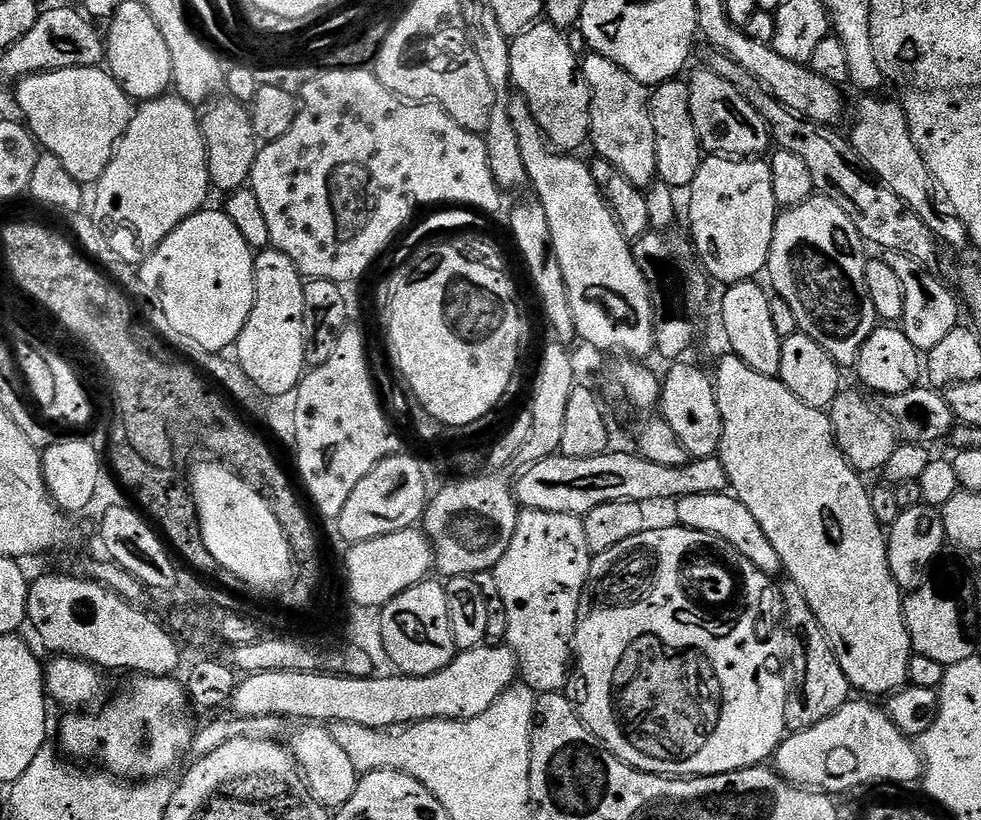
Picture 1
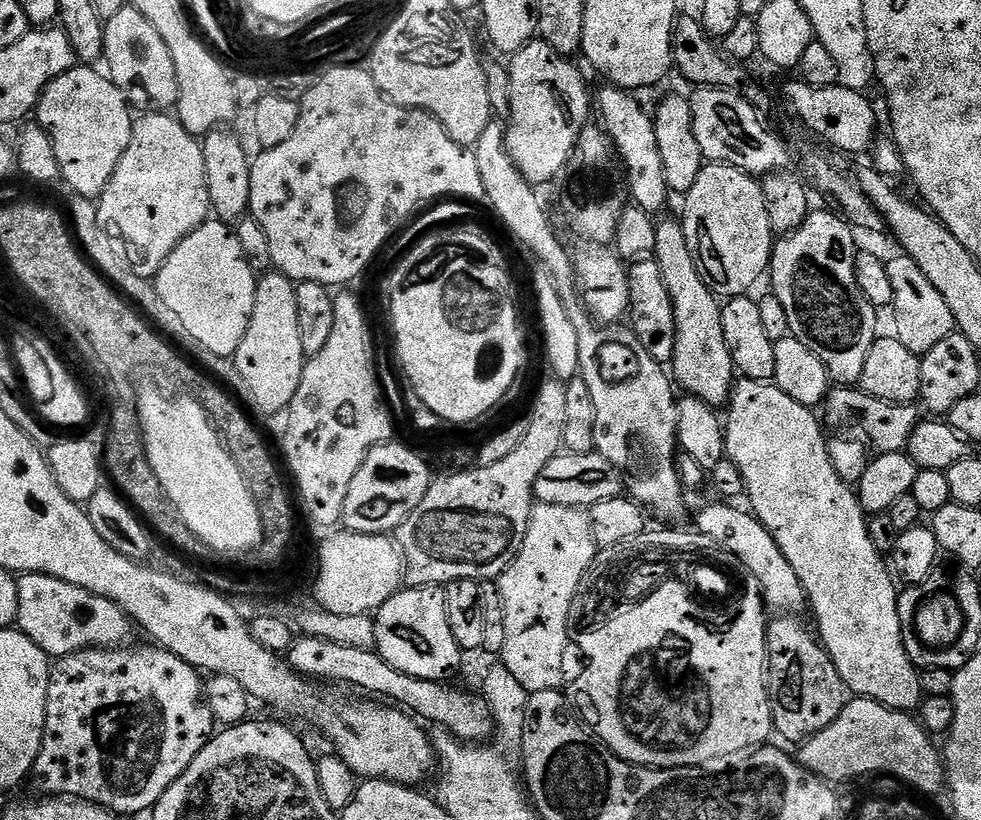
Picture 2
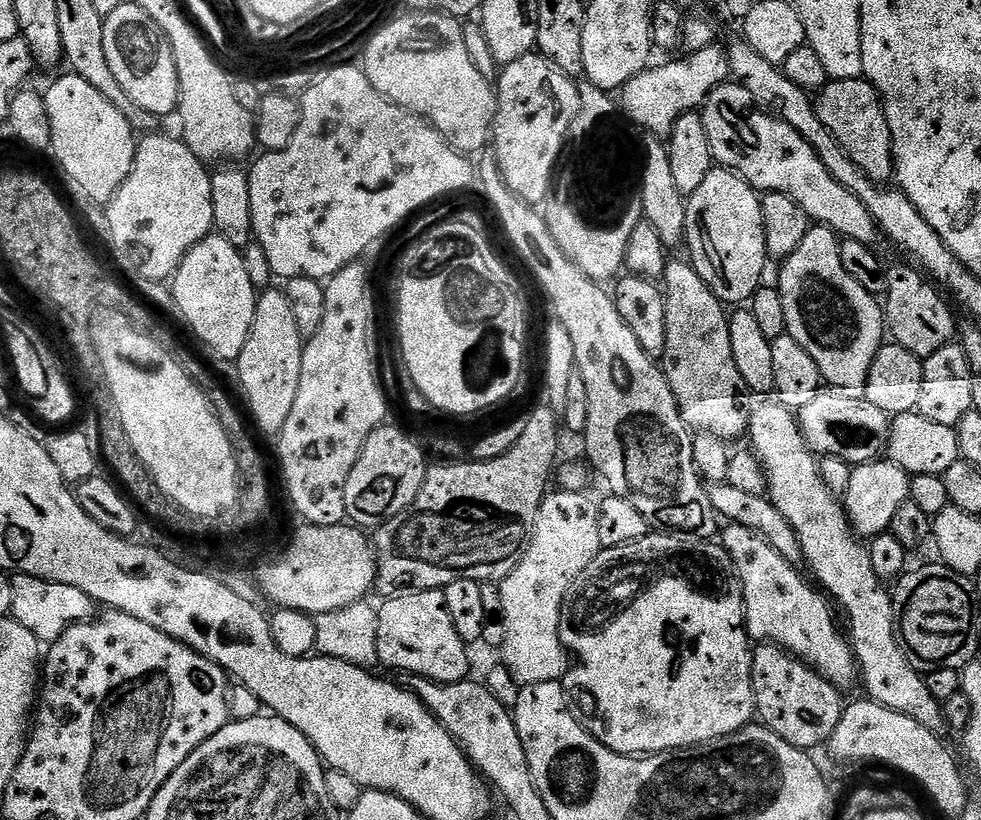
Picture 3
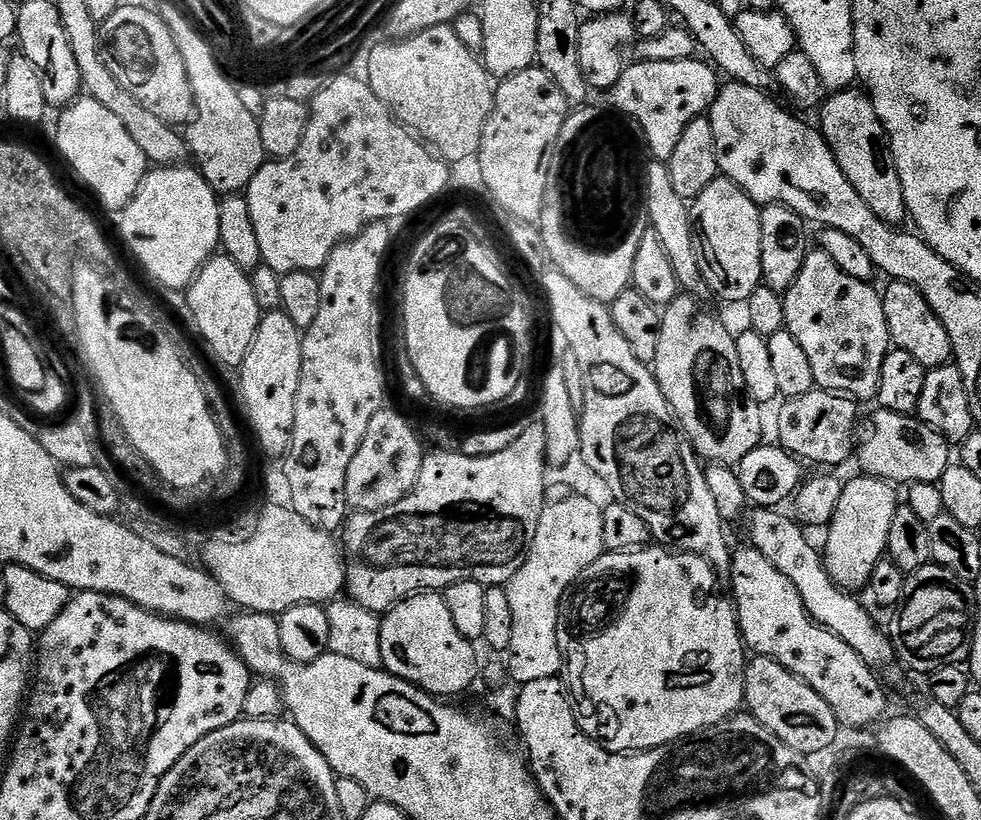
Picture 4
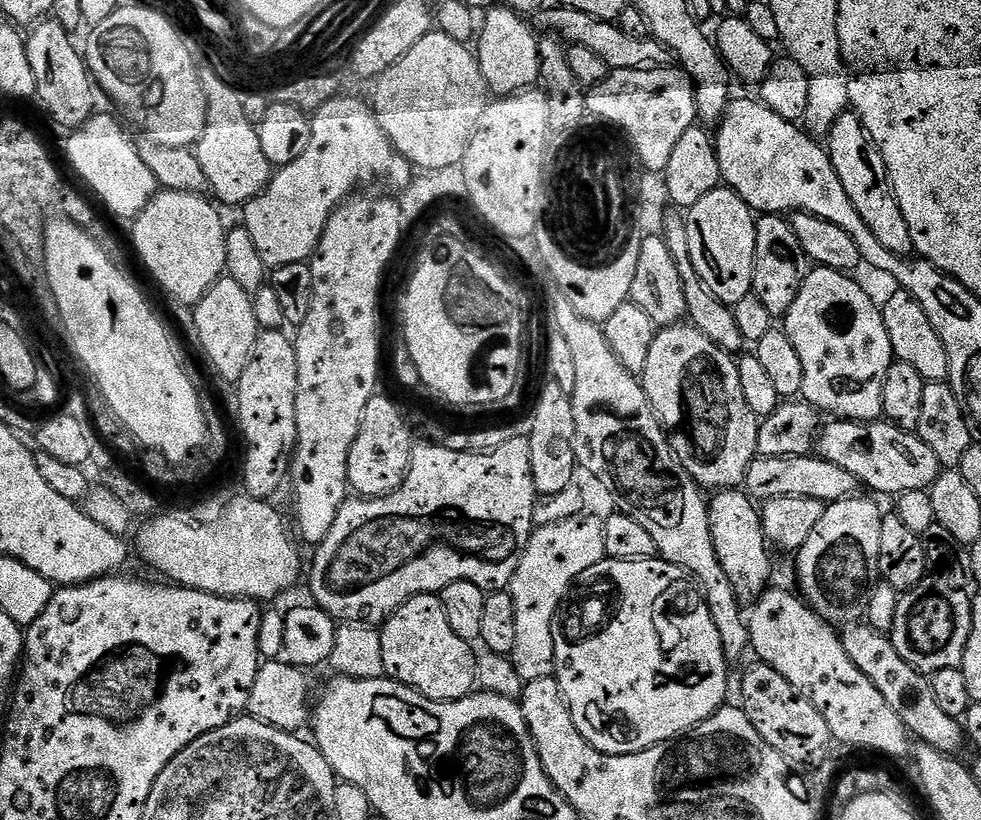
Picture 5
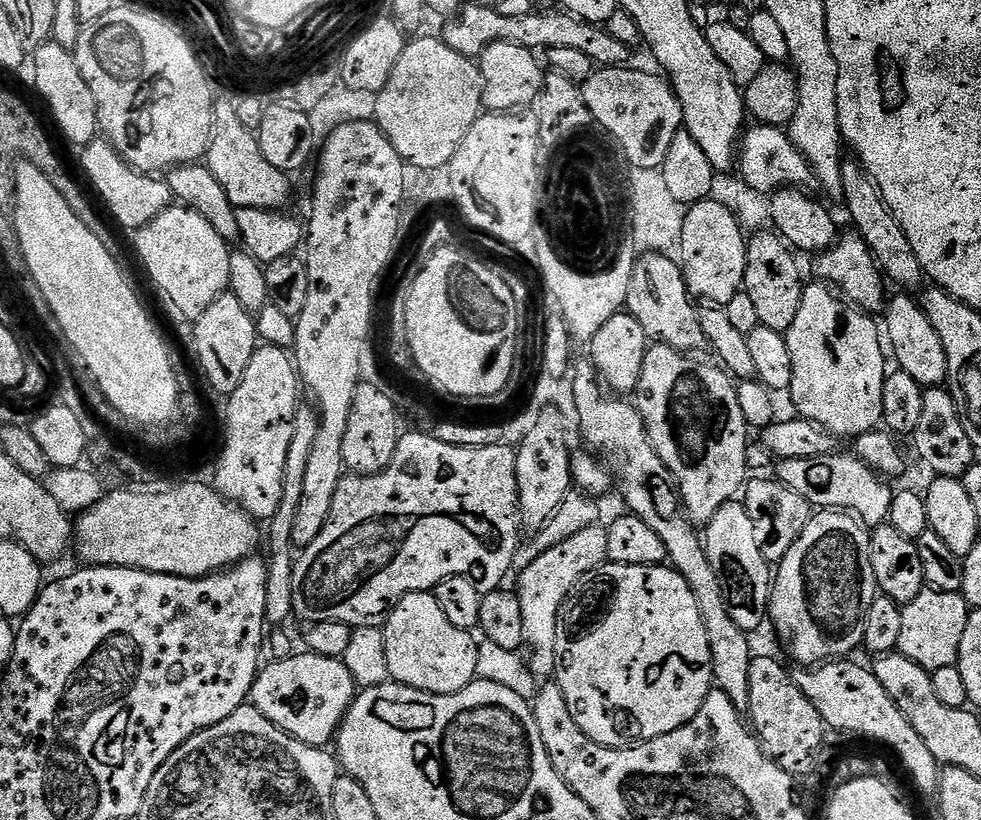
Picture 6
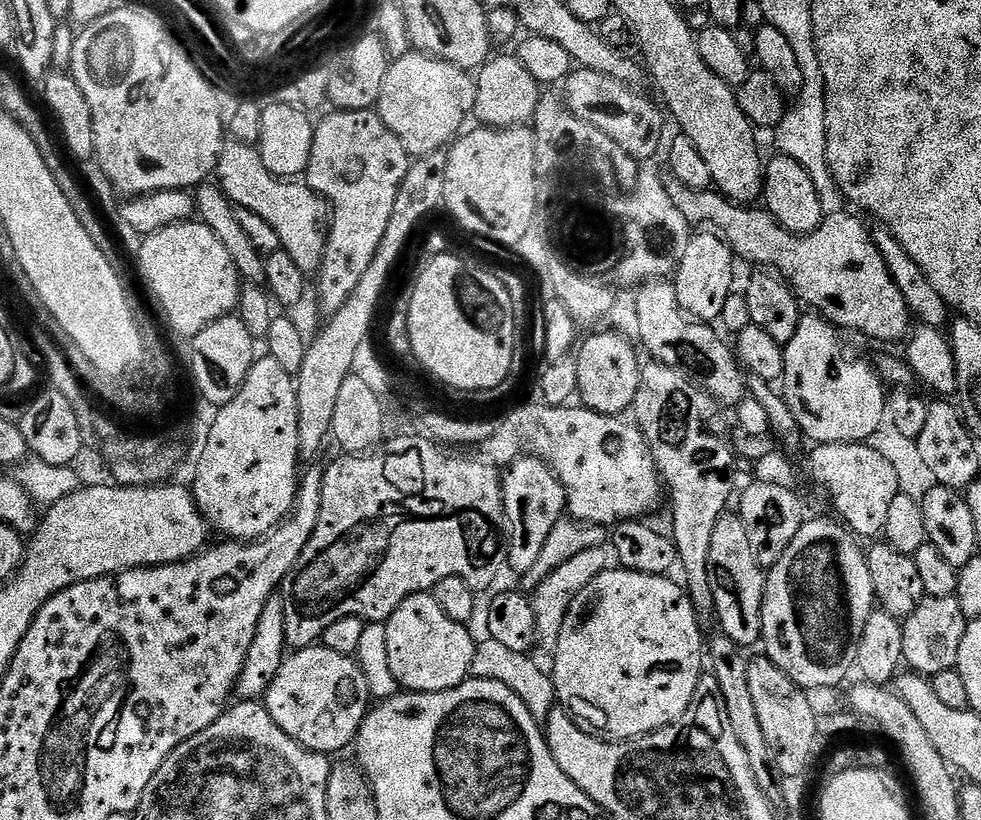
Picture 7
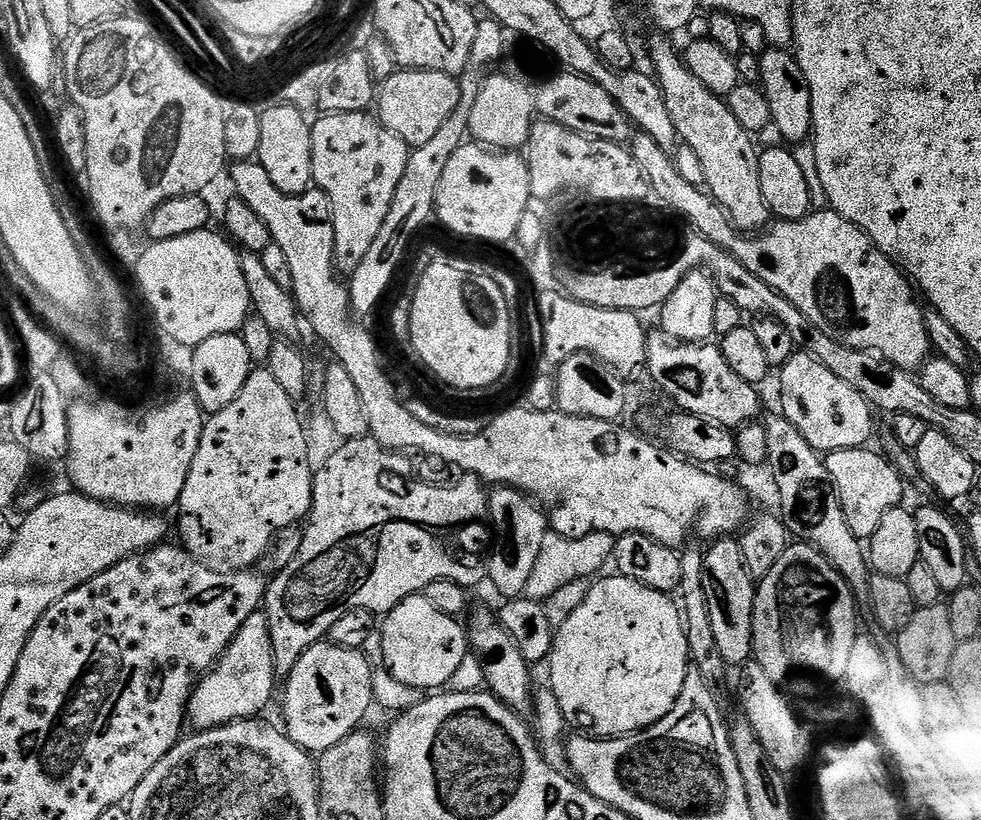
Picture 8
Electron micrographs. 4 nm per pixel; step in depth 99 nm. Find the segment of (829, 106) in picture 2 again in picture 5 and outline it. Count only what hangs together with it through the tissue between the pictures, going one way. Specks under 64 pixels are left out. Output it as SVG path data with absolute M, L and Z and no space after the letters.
M854 111L844 112L838 122L834 122L832 131L826 137L828 157L838 174L838 182L842 182L850 202L854 202L854 210L858 210L862 222L870 226L870 234L886 246L894 254L905 258L913 255L910 226L906 226L906 218L902 218L902 210L892 193L892 184L888 181L886 162L880 149L868 137L868 131L862 126L860 116Z

